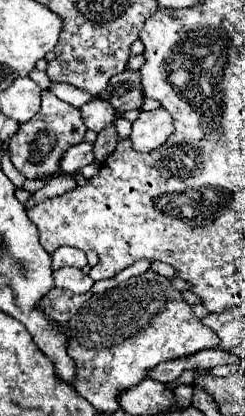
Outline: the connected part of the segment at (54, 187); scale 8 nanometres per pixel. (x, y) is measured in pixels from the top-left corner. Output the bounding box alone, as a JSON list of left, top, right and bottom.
[25,174,77,209]

